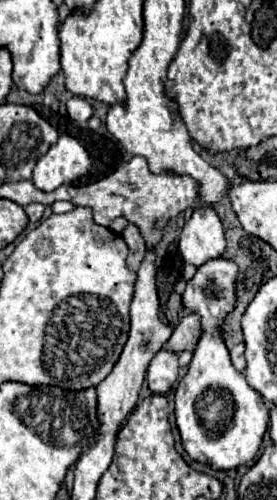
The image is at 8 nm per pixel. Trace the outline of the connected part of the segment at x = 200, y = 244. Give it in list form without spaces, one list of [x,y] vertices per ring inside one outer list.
[[[201,206],[183,226],[179,238],[179,254],[185,264],[199,268],[213,258],[221,258],[225,244],[223,226],[215,208]]]

